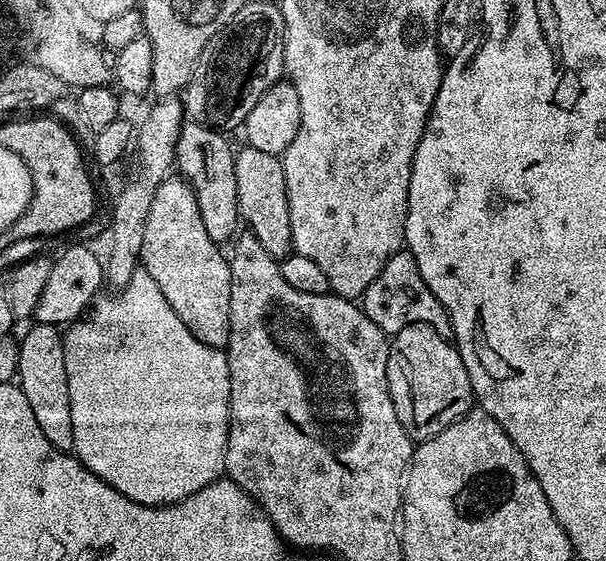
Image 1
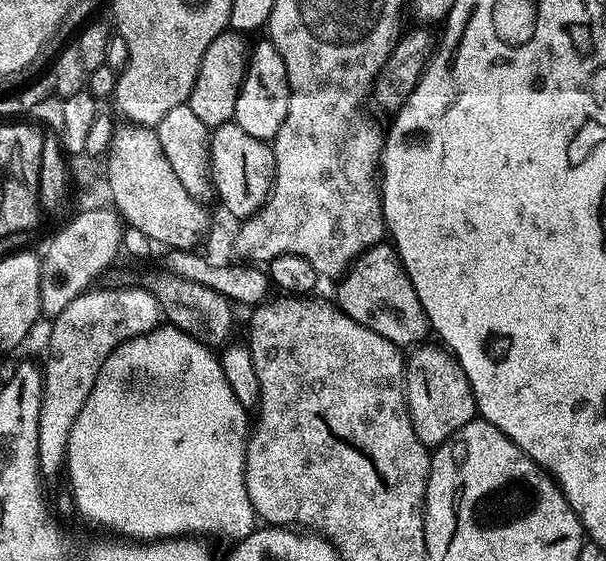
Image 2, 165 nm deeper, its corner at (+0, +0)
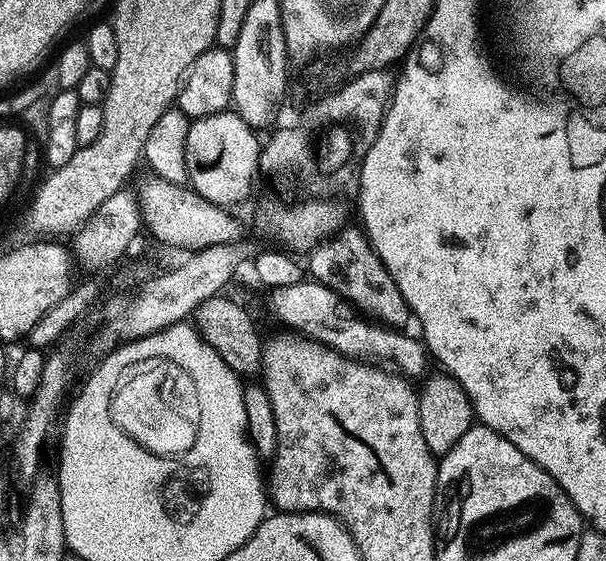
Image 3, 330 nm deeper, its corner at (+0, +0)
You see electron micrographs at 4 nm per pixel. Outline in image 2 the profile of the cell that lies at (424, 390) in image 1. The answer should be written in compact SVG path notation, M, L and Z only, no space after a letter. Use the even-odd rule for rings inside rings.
M421 343L407 353L404 361L404 401L408 404L408 417L414 426L416 437L425 446L435 446L446 442L455 432L462 430L466 422L477 419L478 413L472 387L456 357L439 343L428 343Z

